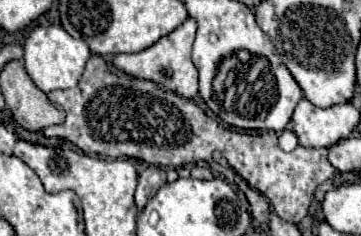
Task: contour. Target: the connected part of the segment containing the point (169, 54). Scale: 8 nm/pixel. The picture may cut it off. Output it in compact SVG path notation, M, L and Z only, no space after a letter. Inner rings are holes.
M188 17L180 27L176 27L172 33L164 35L158 43L152 47L138 51L138 53L128 53L128 55L114 55L112 65L132 77L138 79L148 79L158 83L166 91L174 91L186 99L192 99L198 93L198 71L192 63L192 43L196 35L196 21Z

